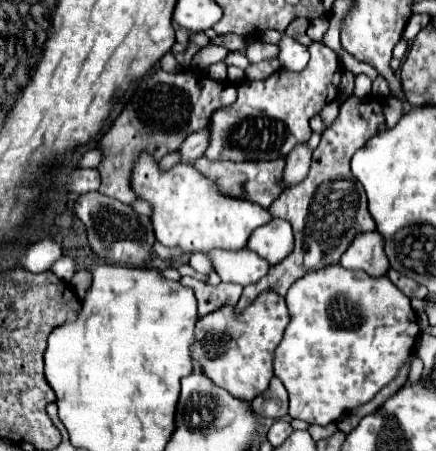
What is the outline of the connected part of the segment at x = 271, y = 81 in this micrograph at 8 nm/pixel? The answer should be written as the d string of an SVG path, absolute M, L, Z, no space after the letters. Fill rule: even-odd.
M312 43L308 47L310 61L302 71L288 71L280 69L272 73L264 81L244 81L238 85L238 99L234 105L228 105L224 109L218 109L210 119L210 145L204 153L204 157L210 157L210 161L258 161L258 159L280 159L286 157L294 145L304 143L310 139L310 117L320 113L320 109L334 101L338 97L338 89L334 81L340 81L342 65L332 49L328 49L322 43Z

